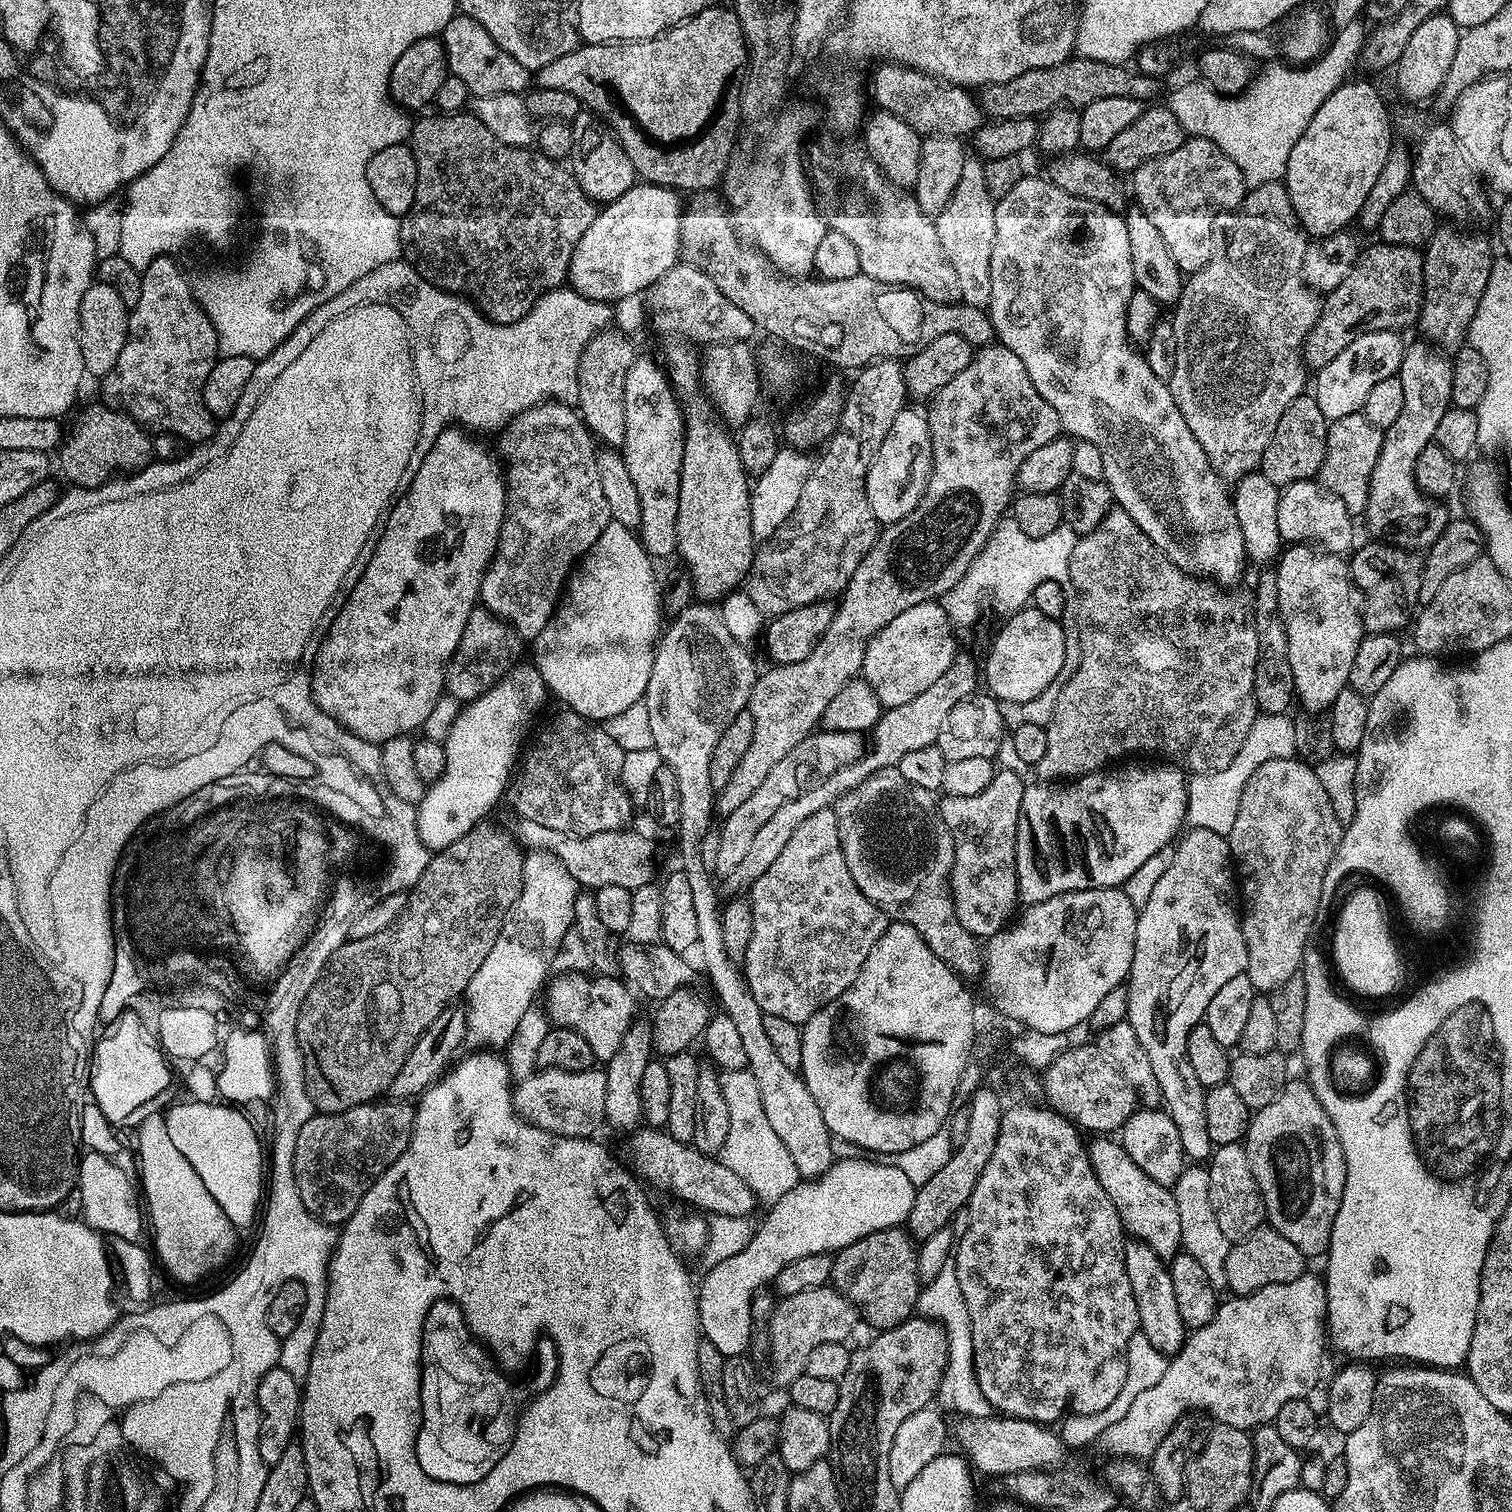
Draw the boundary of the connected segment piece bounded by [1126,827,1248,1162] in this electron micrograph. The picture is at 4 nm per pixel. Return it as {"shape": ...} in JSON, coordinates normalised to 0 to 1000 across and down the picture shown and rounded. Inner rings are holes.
{"shape":[[[789,547],[788,550],[784,550],[780,554],[774,573],[771,573],[771,578],[766,581],[758,599],[753,602],[750,634],[747,636],[745,649],[747,657],[745,675],[750,679],[750,684],[755,694],[758,694],[758,700],[761,700],[761,705],[766,712],[769,732],[776,745],[779,745],[779,753],[782,755],[784,765],[788,769],[796,769],[801,765],[803,757],[798,747],[798,721],[795,716],[792,716],[790,705],[787,705],[786,687],[790,679],[797,674],[800,660],[803,660],[803,657],[806,657],[806,655],[810,650],[813,649],[813,647],[823,645],[825,634],[821,601],[819,597],[819,579],[816,576],[812,556],[803,552],[802,548]]]}

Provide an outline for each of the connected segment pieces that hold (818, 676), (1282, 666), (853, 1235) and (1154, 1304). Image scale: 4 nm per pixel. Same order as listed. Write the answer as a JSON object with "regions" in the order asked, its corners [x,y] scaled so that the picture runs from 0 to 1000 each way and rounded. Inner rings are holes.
{"regions":[[[[661,226],[649,229],[644,235],[642,242],[628,250],[628,253],[626,253],[626,255],[623,255],[623,258],[616,263],[614,267],[616,268],[612,270],[612,274],[616,293],[616,313],[611,329],[604,339],[599,340],[599,343],[587,347],[580,354],[578,361],[573,369],[570,369],[567,377],[565,377],[555,395],[556,401],[554,400],[549,414],[542,420],[536,433],[530,435],[530,438],[515,439],[509,441],[509,444],[503,444],[501,446],[493,469],[499,475],[499,489],[483,517],[480,517],[480,520],[473,524],[473,536],[477,540],[485,538],[485,536],[488,536],[488,533],[491,533],[491,530],[493,530],[493,528],[496,528],[496,525],[504,520],[509,509],[528,491],[540,483],[549,464],[563,450],[571,445],[575,425],[584,415],[589,414],[591,409],[594,409],[597,403],[602,403],[602,401],[607,401],[607,398],[621,397],[627,390],[634,387],[652,361],[656,351],[669,337],[673,323],[672,315],[677,304],[684,300],[684,298],[692,295],[692,292],[698,291],[702,286],[697,269],[694,269],[694,266],[692,266],[689,261],[684,258],[684,253],[681,253],[681,247],[679,247],[676,237]]],[[[836,377],[831,384],[831,399],[829,397],[829,409],[832,417],[832,440],[829,448],[829,462],[831,468],[835,472],[850,472],[852,468],[857,463],[857,454],[856,454],[856,443],[853,443],[853,427],[851,422],[851,414],[848,411],[848,406],[845,401],[845,385],[843,378]]],[[[572,766],[568,767],[554,767],[548,772],[544,777],[534,779],[525,784],[517,792],[515,792],[507,800],[508,805],[498,814],[496,821],[485,832],[480,832],[480,835],[475,835],[465,843],[466,847],[462,847],[462,869],[465,886],[472,888],[475,896],[479,897],[492,897],[497,889],[497,858],[505,849],[510,850],[513,844],[522,835],[528,835],[528,832],[536,832],[536,829],[544,828],[552,829],[560,824],[567,821],[567,819],[573,819],[573,816],[578,816],[581,813],[596,812],[602,803],[602,798],[604,798],[606,785],[596,774],[590,771],[583,771]]],[[[748,819],[743,821],[743,834],[745,845],[747,845],[747,853],[750,853],[750,861],[753,864],[753,880],[758,882],[763,893],[773,898],[777,897],[782,893],[784,879],[776,856],[776,848],[774,845],[773,837],[766,829],[763,829],[763,827],[758,824],[758,821]]]]}

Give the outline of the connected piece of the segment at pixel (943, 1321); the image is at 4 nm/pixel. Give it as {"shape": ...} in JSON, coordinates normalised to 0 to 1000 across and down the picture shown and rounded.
{"shape":[[[632,838],[624,839],[619,847],[613,847],[609,851],[606,868],[614,873],[620,874],[626,880],[627,895],[626,906],[620,921],[621,928],[624,928],[630,934],[636,934],[638,938],[654,936],[652,922],[647,919],[647,911],[644,909],[644,885],[642,880],[642,866],[639,866],[639,861],[636,858],[636,851],[634,851]]]}

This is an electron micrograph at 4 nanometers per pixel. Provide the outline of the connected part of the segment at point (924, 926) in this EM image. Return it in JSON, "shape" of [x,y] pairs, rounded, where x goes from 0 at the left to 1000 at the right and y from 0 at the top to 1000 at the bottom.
{"shape":[[[595,507],[584,508],[553,530],[552,536],[557,565],[567,589],[570,589],[570,591],[573,591],[573,594],[575,594],[575,597],[580,598],[591,609],[604,612],[604,615],[610,618],[612,626],[626,636],[633,646],[647,646],[651,642],[649,624],[632,606],[628,584],[632,557],[622,540],[618,524],[597,515]]]}

